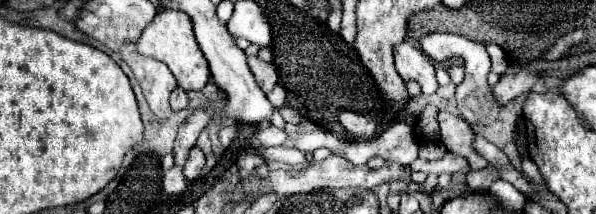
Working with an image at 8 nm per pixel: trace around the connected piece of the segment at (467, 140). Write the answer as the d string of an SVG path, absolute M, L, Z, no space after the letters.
M439 112L437 120L439 120L440 141L449 152L463 156L473 170L487 166L487 160L473 148L475 132L471 130L465 118L451 112Z

